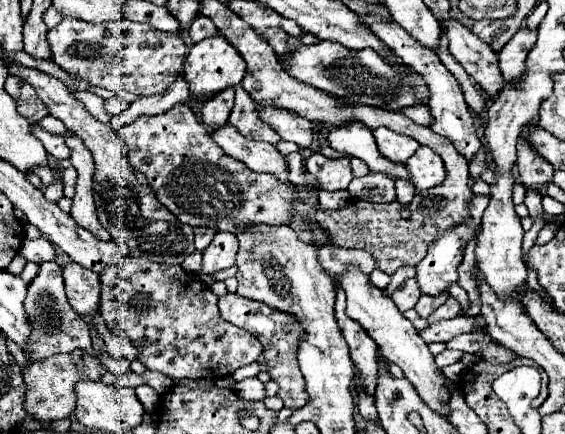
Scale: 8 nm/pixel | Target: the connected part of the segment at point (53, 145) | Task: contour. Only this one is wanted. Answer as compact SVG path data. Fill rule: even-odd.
M32 126L32 134L44 144L46 152L52 154L54 158L62 160L62 158L70 158L72 150L68 150L66 142L64 142L64 136L62 134L48 134L46 130L40 130L40 126Z

